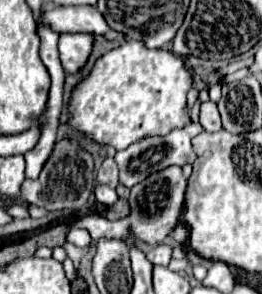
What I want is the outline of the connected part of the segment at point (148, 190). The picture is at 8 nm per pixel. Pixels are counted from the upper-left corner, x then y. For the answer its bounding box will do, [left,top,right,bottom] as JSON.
[75,166,187,244]

